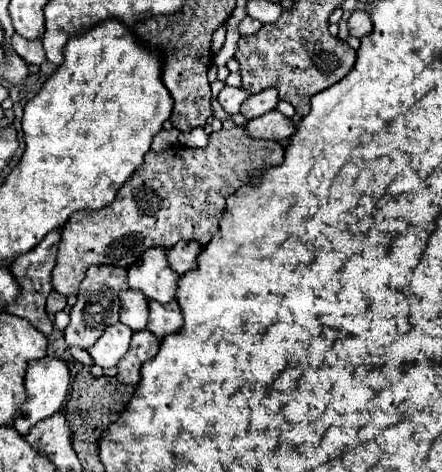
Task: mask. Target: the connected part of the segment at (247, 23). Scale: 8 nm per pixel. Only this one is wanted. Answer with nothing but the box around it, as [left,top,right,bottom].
[239,18,263,36]

